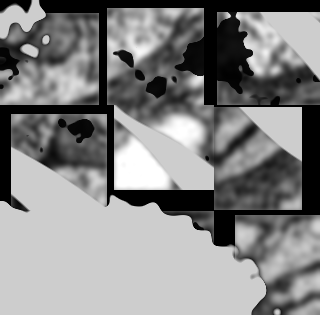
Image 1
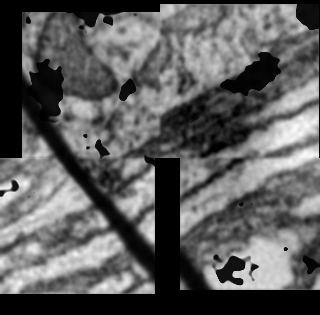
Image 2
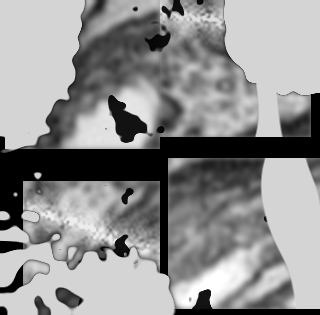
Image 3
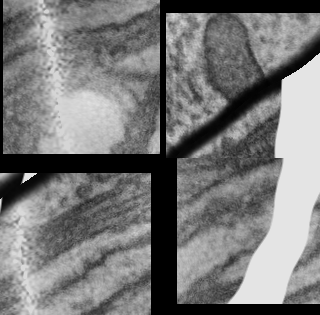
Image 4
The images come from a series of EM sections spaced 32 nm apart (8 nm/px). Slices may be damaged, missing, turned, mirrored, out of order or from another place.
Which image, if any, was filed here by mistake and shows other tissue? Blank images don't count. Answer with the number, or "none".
none

